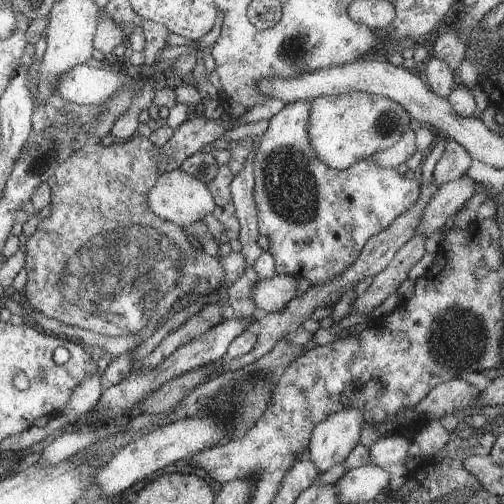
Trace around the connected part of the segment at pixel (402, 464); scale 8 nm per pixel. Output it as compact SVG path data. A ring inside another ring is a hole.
M392 434L377 441L369 449L369 465L377 466L391 475L390 488L394 491L406 483L408 468L406 459L411 438L405 434Z

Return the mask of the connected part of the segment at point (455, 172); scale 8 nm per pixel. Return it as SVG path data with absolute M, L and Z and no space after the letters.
M448 140L444 154L434 168L434 182L444 185L467 175L472 161L468 152L458 142Z

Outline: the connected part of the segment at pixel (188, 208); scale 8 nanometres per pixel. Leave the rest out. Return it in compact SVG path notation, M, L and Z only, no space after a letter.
M180 169L162 173L150 191L150 208L159 216L177 226L188 228L192 223L202 221L215 210L215 198L206 183Z

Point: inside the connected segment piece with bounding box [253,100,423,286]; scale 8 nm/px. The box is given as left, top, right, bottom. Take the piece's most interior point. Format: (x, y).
(317, 219)

